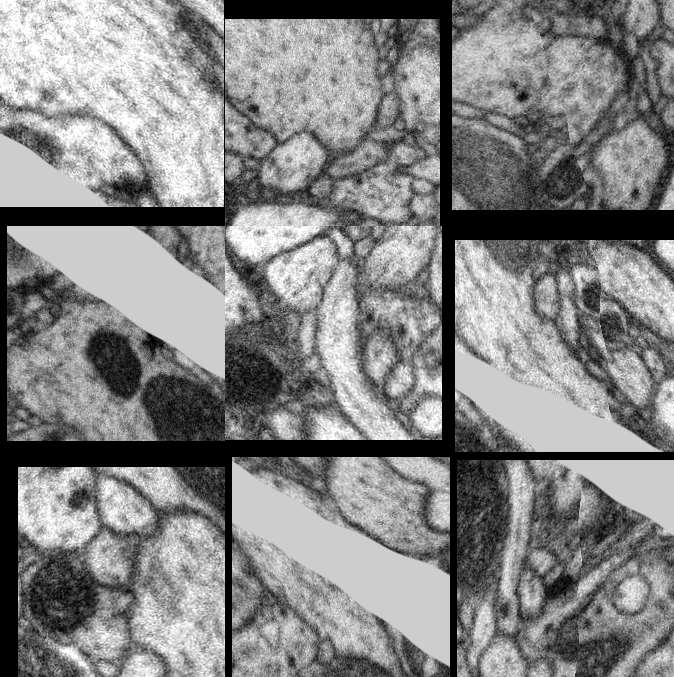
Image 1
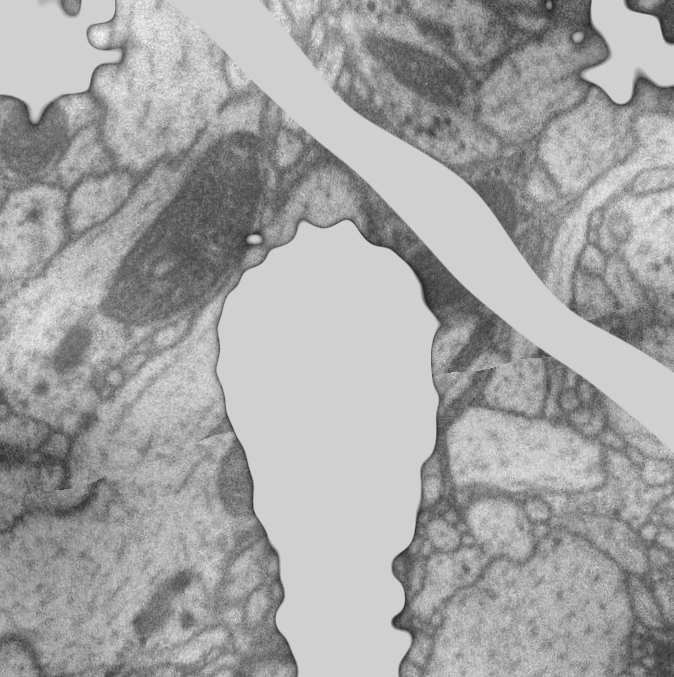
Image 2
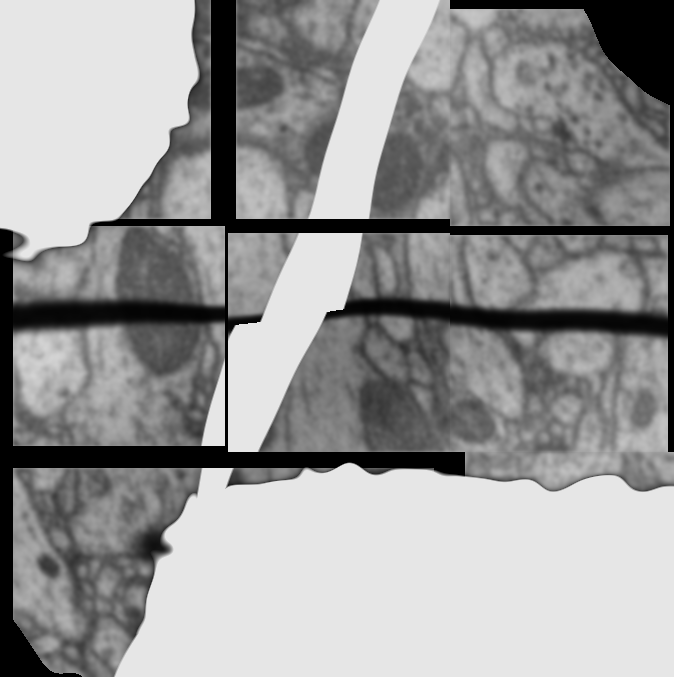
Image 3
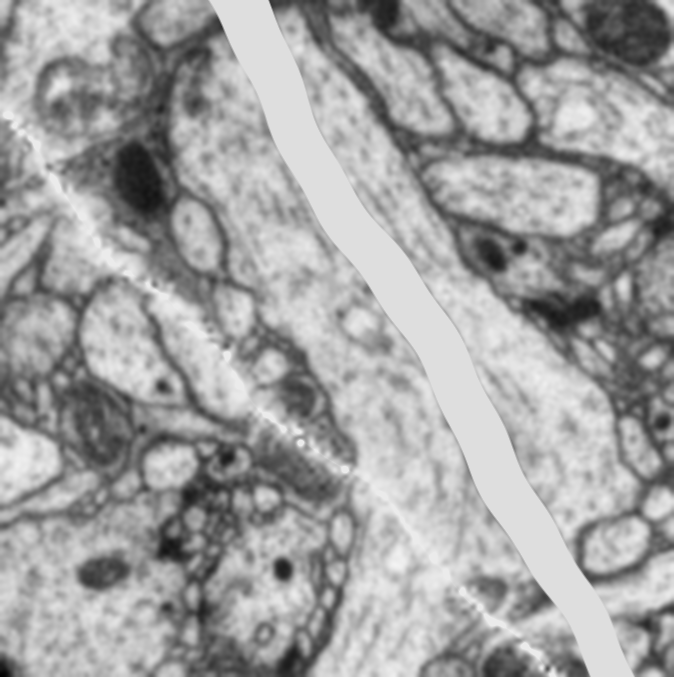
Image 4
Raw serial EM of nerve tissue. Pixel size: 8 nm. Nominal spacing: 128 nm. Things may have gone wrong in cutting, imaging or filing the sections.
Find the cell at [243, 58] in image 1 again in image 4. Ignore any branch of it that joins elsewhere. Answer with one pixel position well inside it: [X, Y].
[70, 600]

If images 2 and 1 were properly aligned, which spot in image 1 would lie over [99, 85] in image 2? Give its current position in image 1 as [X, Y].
[156, 641]

